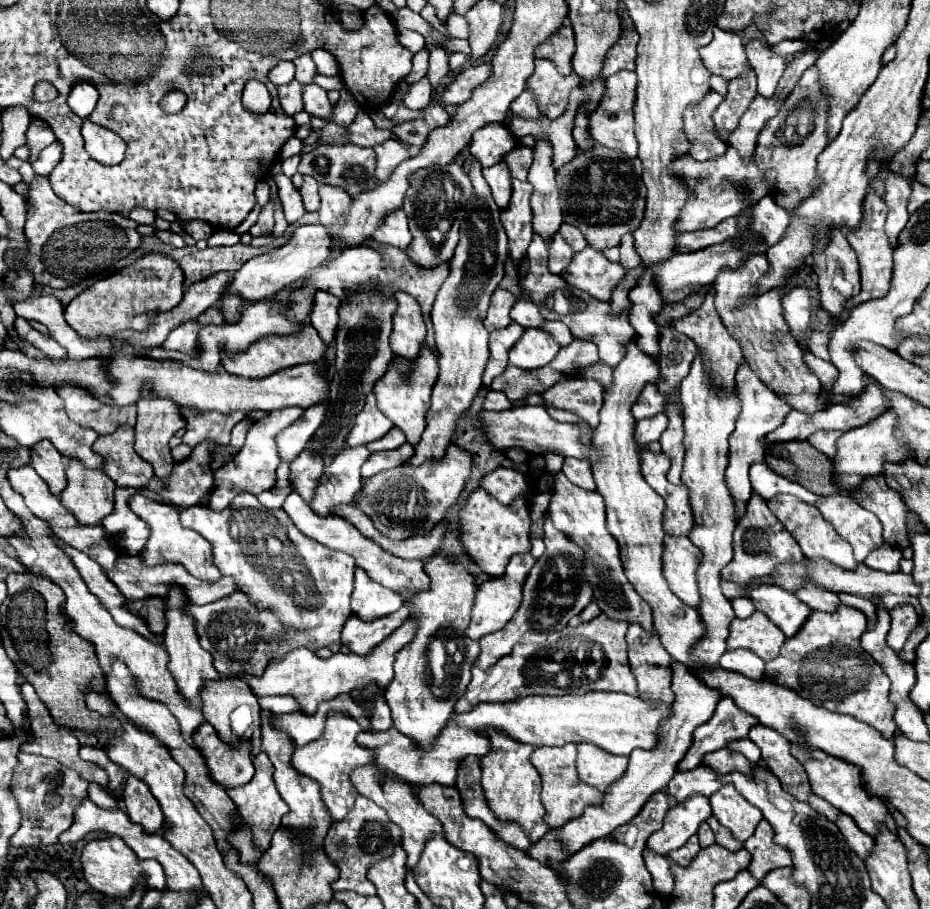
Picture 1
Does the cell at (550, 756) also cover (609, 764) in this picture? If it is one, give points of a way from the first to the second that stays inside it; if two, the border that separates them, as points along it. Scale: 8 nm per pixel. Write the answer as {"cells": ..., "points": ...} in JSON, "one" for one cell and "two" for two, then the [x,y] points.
{"cells":"two","points":[[576,744],[576,768],[578,771],[579,779],[583,783],[586,783],[587,785],[590,785],[591,787],[598,789],[602,794]]}

